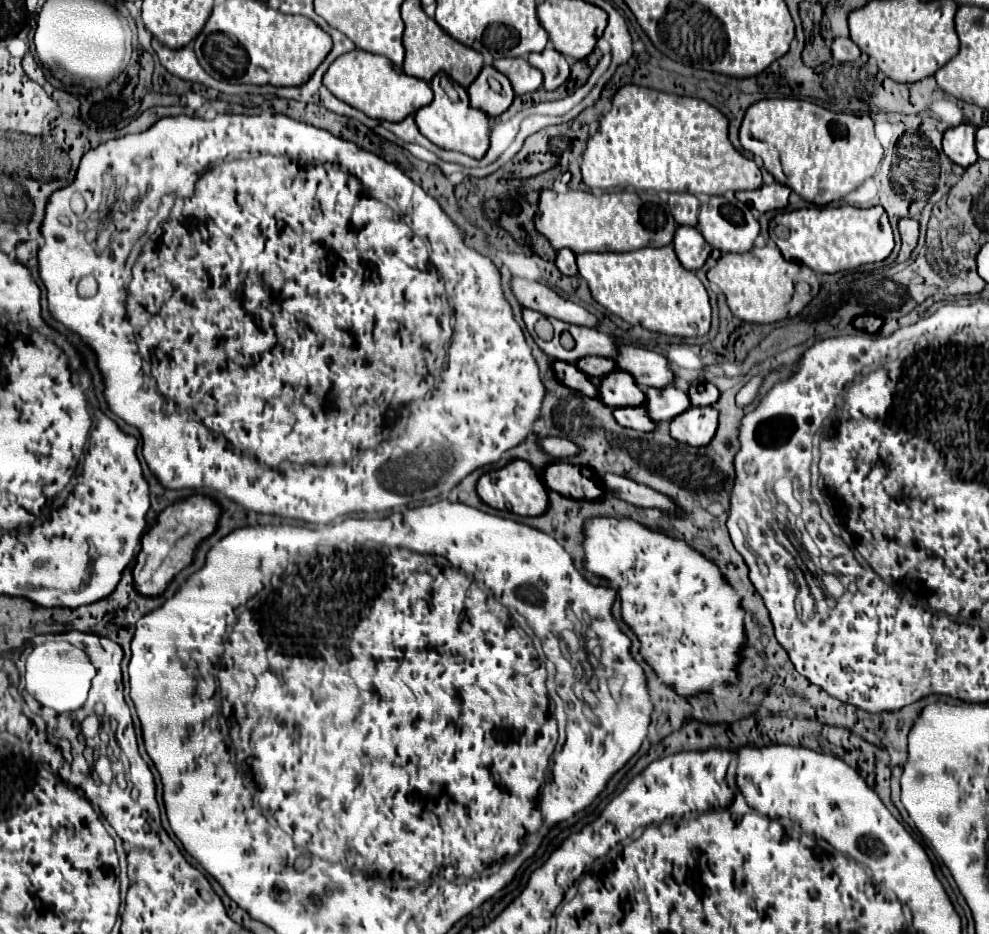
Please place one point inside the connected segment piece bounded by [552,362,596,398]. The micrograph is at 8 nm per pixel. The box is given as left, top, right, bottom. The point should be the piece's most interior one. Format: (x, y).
(565, 372)

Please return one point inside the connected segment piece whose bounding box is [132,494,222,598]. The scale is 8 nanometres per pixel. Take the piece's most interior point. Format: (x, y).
(168, 547)

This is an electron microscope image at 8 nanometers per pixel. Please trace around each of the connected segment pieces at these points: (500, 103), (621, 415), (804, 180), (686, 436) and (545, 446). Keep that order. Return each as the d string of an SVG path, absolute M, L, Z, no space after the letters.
M484 66L478 78L468 88L470 104L484 110L488 116L498 116L514 100L510 80L498 72L494 66Z
M622 406L622 408L614 408L614 418L626 426L626 428L634 428L640 432L648 432L648 430L656 430L656 424L648 418L644 406Z
M760 100L746 110L740 128L740 144L758 156L766 170L780 182L798 192L804 200L824 206L840 200L870 178L880 164L882 146L874 136L874 122L868 114L836 114L806 100Z
M688 408L670 422L670 436L690 446L704 446L712 440L718 426L718 412L708 408Z
M546 436L546 438L540 438L540 440L538 440L538 446L540 446L546 454L550 454L550 456L554 456L554 458L568 458L568 456L576 454L576 444L564 440L564 438Z

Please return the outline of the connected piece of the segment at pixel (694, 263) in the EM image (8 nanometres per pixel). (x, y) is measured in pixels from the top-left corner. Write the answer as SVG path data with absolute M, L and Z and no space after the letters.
M680 226L674 234L672 246L682 266L688 268L690 272L696 272L698 268L702 268L702 264L710 254L708 242L704 242L704 236L700 234L700 230L692 226Z

